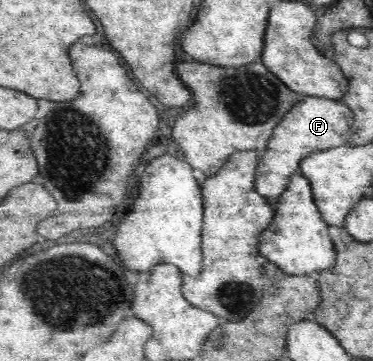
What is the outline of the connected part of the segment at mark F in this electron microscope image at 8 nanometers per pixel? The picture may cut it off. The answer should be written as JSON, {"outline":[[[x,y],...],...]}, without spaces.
{"outline":[[[307,96],[298,102],[273,129],[266,151],[261,157],[255,177],[255,190],[276,207],[280,195],[286,191],[290,178],[300,172],[301,161],[311,153],[348,144],[352,111],[332,99]]]}

